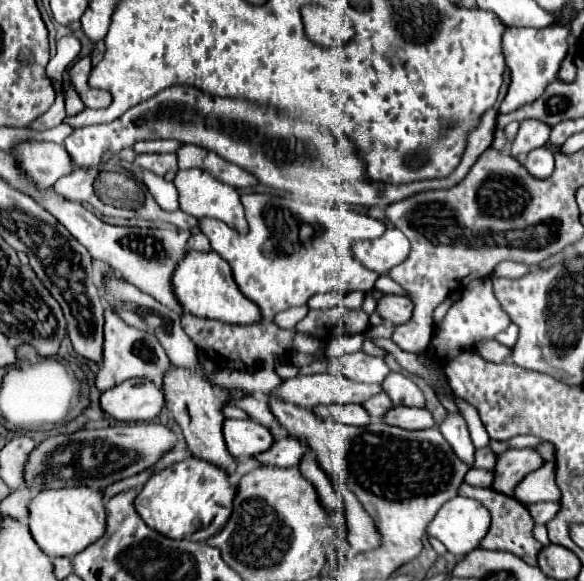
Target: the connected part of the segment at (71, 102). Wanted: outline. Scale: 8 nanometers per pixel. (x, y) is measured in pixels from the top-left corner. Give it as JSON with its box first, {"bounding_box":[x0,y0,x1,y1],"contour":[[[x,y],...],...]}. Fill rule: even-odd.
{"bounding_box":[63,71,85,116],"contour":[[[67,71],[63,73],[63,81],[65,81],[65,85],[67,85],[67,99],[65,99],[65,111],[67,116],[76,115],[77,113],[83,111],[85,109],[85,105],[75,95],[75,91],[69,87],[69,81],[67,81],[69,77],[67,77]],[[77,107],[81,107],[81,109],[77,109]],[[75,109],[77,109],[77,113],[75,113]]]}

